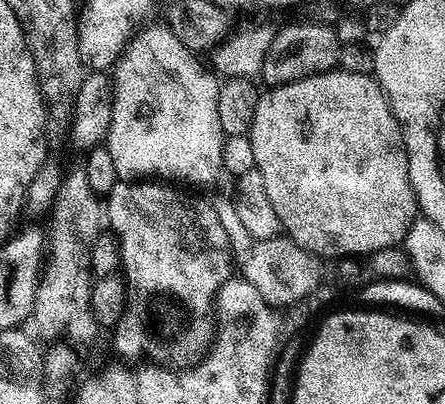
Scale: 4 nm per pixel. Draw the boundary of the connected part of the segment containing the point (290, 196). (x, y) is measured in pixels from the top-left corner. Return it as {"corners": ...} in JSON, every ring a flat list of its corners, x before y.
{"corners":[[334,70,308,76,299,82,279,84,265,91,258,95,255,122,251,122,248,137,254,151,256,167,259,174,263,174,263,186,267,186,267,198,271,198,271,206,275,209,275,214,279,214,279,222,284,235,318,258,326,258,325,256,369,258,374,252,381,251,385,247,398,247,404,241,407,230,413,225,413,221,418,219,419,209,409,177,409,163,405,153,405,143,401,137,401,127,391,110,388,98,385,97,385,91,381,89,376,79,373,76]]}

